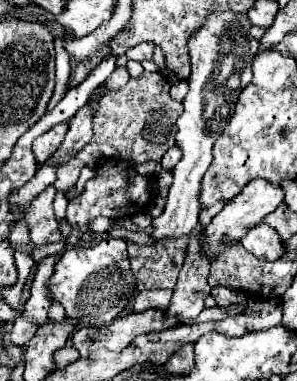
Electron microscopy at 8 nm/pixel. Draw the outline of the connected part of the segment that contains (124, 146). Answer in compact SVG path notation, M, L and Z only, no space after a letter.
M143 72L139 78L131 78L123 88L109 92L101 98L99 102L99 110L93 116L93 140L83 147L83 150L77 154L77 158L81 158L87 166L95 166L99 162L99 158L121 158L133 164L145 162L145 160L161 160L161 156L175 144L175 122L181 114L181 102L173 100L169 94L171 84L167 82L167 78L159 72Z

